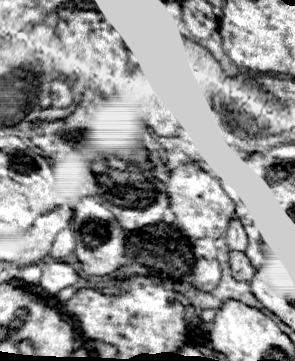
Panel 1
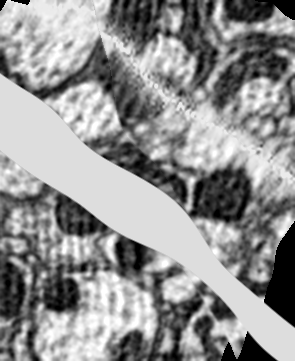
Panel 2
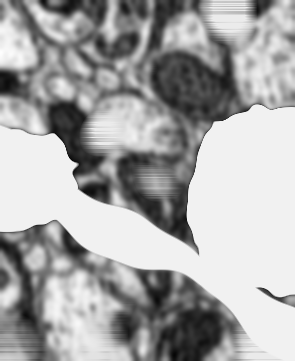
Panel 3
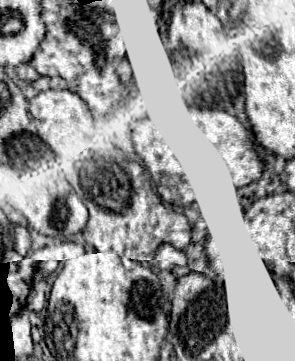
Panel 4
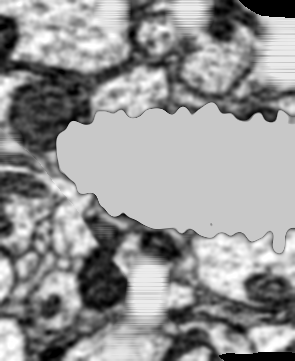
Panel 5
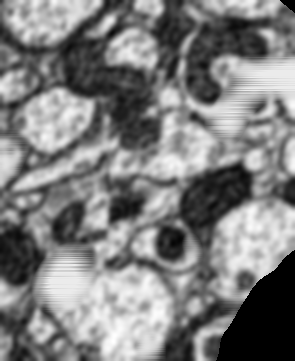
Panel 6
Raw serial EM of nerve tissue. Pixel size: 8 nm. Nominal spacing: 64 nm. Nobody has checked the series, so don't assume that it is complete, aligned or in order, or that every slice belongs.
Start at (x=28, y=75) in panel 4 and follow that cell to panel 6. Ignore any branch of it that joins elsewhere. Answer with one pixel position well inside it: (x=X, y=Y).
(x=254, y=133)

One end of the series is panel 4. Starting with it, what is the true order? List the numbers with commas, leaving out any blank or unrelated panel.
4, 2, 5, 1, 3, 6

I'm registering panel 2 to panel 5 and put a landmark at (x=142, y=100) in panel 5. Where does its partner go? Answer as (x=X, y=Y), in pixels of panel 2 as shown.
(x=11, y=172)

